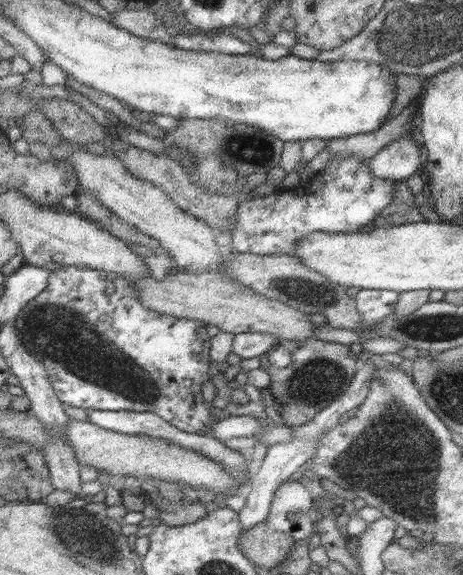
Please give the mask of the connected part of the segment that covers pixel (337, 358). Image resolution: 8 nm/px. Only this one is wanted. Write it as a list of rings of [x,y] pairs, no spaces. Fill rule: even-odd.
[[[318,338],[304,339],[292,351],[292,362],[287,367],[276,367],[270,363],[270,352],[263,353],[260,368],[270,375],[270,394],[276,402],[276,410],[282,416],[286,426],[298,427],[328,408],[357,373],[357,348],[336,342],[322,341]]]

